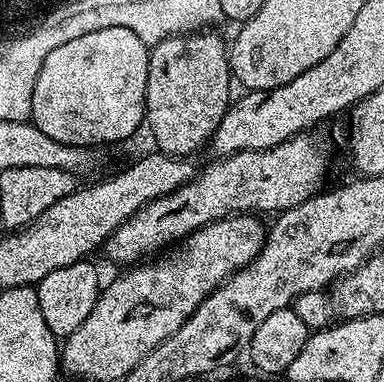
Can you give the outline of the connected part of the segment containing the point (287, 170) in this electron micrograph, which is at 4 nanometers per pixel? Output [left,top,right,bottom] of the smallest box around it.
[106,130,332,265]

